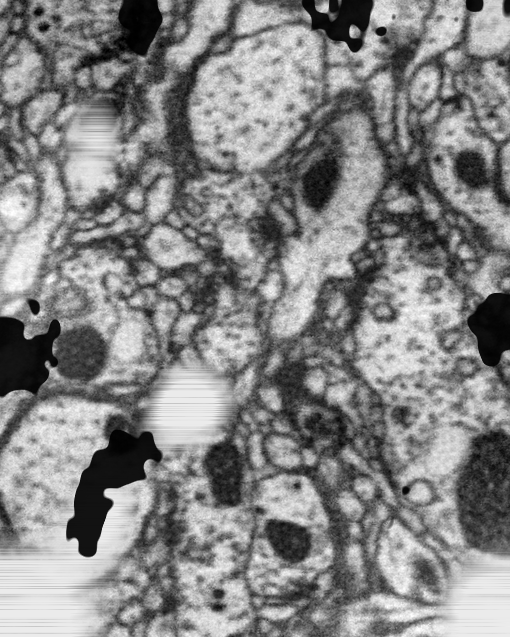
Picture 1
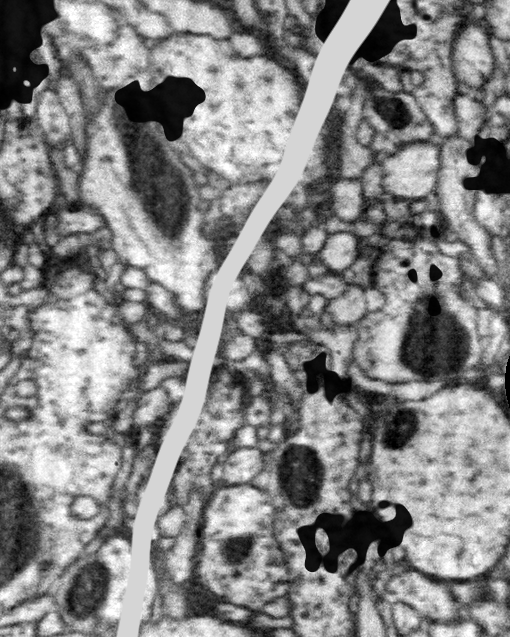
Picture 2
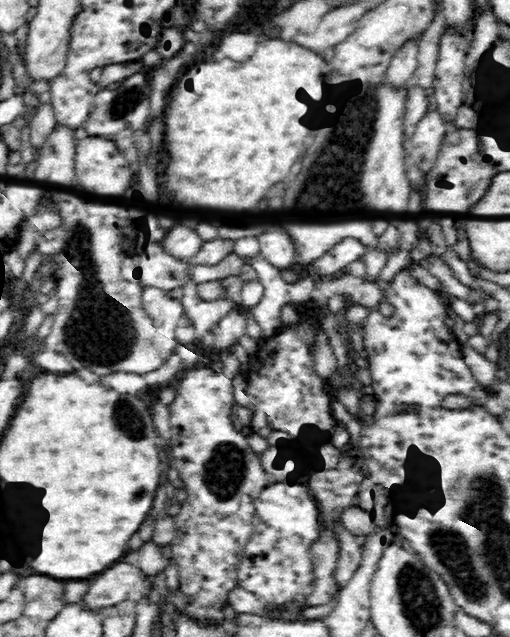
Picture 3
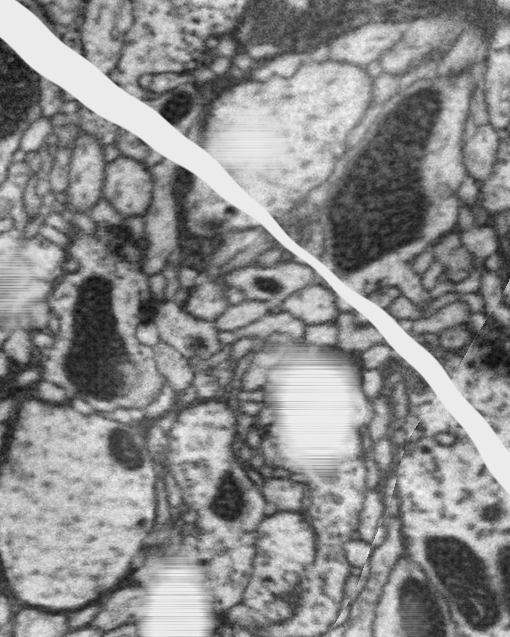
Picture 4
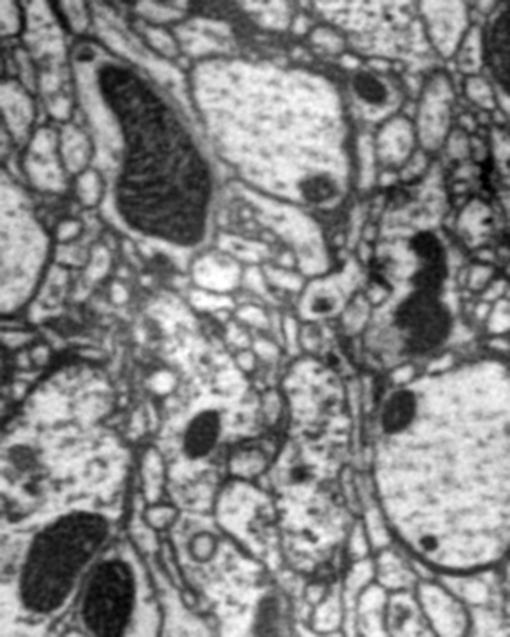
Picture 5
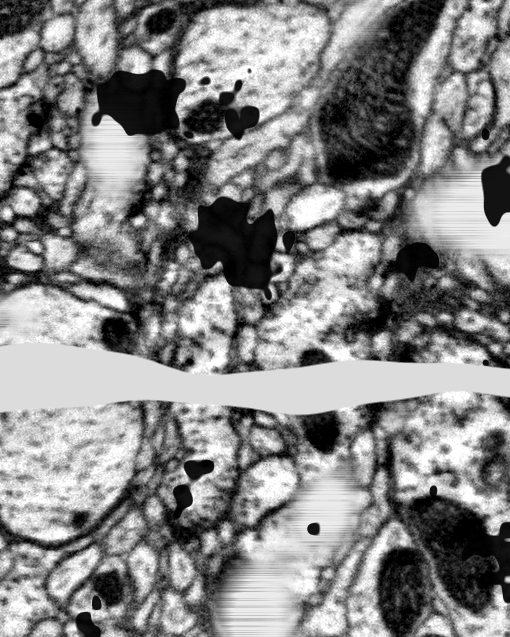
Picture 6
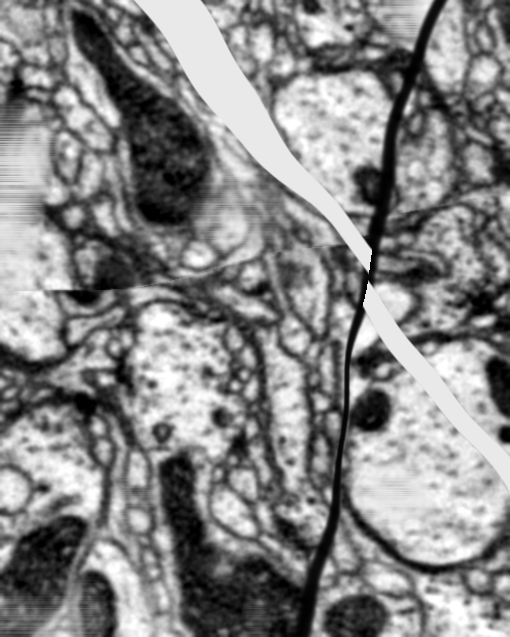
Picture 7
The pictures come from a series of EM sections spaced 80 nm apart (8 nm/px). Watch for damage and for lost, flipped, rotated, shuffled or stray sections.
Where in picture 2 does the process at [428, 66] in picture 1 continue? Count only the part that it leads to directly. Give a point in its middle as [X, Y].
[49, 112]

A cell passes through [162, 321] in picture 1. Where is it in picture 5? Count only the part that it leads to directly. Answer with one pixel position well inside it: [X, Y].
[325, 298]

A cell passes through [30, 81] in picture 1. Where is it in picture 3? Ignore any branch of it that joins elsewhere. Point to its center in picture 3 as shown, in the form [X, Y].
[47, 51]

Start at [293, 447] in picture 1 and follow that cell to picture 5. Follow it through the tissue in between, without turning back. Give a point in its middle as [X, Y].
[244, 465]

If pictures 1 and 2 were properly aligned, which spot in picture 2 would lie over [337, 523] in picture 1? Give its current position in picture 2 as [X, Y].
[187, 540]

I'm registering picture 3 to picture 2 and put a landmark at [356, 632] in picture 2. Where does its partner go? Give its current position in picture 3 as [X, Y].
[172, 632]

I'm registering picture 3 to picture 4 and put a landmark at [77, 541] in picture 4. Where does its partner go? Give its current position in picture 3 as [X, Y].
[80, 507]

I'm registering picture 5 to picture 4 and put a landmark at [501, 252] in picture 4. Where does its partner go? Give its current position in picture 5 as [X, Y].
[48, 241]

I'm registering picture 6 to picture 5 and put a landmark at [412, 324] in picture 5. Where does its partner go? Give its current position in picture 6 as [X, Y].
[111, 256]

